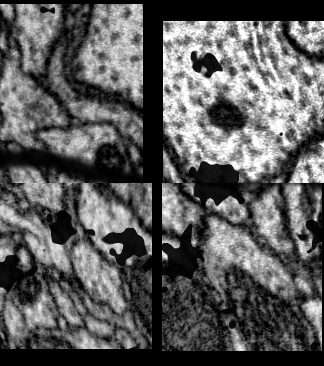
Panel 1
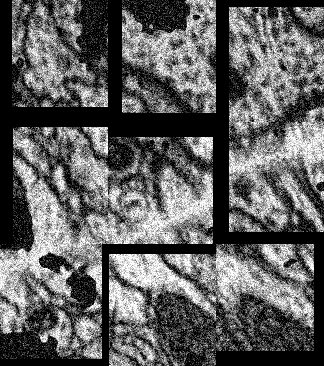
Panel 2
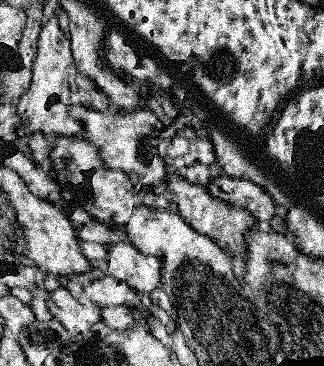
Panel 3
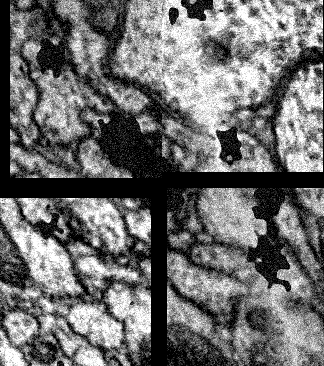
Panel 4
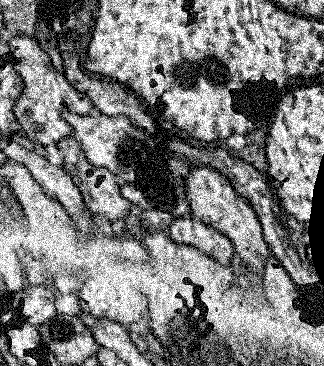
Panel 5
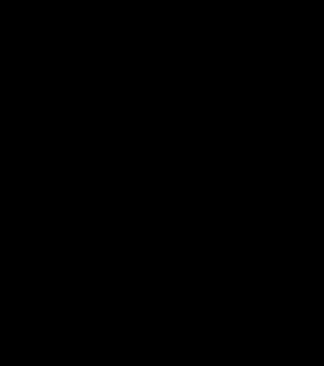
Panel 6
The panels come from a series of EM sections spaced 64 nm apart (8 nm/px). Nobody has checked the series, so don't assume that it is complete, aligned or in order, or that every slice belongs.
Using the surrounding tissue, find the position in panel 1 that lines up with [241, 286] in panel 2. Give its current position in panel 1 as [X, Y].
[235, 264]

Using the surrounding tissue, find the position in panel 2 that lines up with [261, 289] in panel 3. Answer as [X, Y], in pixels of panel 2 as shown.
[240, 310]

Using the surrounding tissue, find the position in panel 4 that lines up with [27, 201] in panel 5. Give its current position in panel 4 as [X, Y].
[18, 237]

